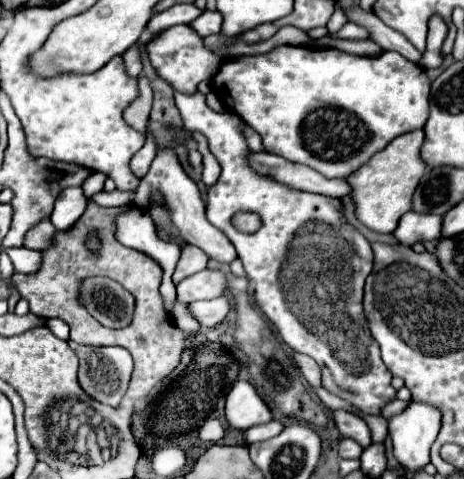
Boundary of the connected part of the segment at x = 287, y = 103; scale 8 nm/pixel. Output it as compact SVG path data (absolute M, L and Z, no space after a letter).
M283 45L283 47L275 47L273 51L265 53L265 55L255 55L255 57L237 57L237 59L229 59L223 61L223 67L219 67L219 71L215 73L215 77L211 79L211 91L215 91L219 95L219 99L223 97L223 103L229 111L237 113L251 129L255 129L261 137L263 137L263 145L269 153L281 155L293 163L301 163L307 165L315 171L319 171L325 177L347 177L353 171L357 171L361 165L365 165L377 151L385 149L387 143L391 143L397 135L421 129L427 119L429 119L429 91L431 91L431 81L425 75L425 71L411 63L409 59L403 59L403 55L395 53L395 51L385 51L377 57L359 57L359 55L351 55L333 47L291 47L291 45Z

